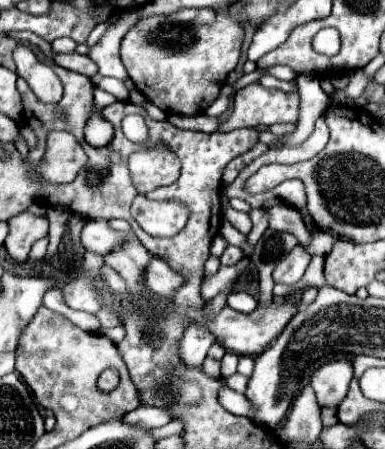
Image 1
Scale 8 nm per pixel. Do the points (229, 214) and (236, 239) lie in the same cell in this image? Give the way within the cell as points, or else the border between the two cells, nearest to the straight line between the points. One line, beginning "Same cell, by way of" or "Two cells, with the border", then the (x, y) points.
Two cells, with the border (223, 219), (229, 221), (236, 229), (238, 229), (238, 231), (240, 231), (240, 233), (243, 233), (247, 236)

